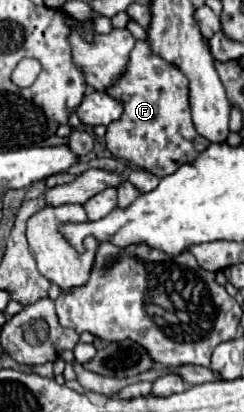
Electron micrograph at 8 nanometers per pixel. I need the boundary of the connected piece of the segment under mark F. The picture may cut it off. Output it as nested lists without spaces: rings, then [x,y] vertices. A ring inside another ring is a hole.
[[[147,40],[135,44],[125,76],[105,92],[123,106],[121,118],[113,120],[105,134],[107,150],[113,156],[163,178],[173,174],[181,164],[193,162],[209,146],[209,140],[195,130],[191,120],[187,76],[175,64],[161,60],[161,56],[149,48]]]

